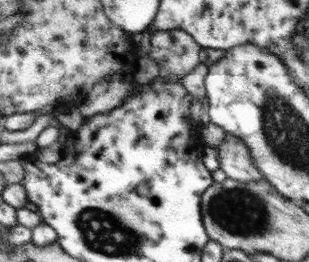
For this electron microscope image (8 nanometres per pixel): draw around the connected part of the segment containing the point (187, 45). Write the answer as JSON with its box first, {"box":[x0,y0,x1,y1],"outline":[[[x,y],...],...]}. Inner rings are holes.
{"box":[151,30,204,76],"outline":[[[169,30],[169,31],[158,31],[152,35],[151,40],[151,53],[157,64],[160,66],[161,72],[169,72],[178,76],[190,74],[194,72],[198,66],[202,64],[202,50],[204,47],[198,44],[198,41],[192,36],[192,34],[183,30]]]}

